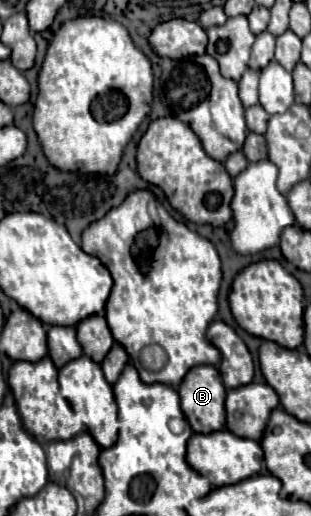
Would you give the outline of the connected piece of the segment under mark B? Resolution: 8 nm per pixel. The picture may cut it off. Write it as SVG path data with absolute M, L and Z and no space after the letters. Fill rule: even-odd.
M213 365L193 367L179 385L181 409L195 433L213 433L225 427L225 387Z

